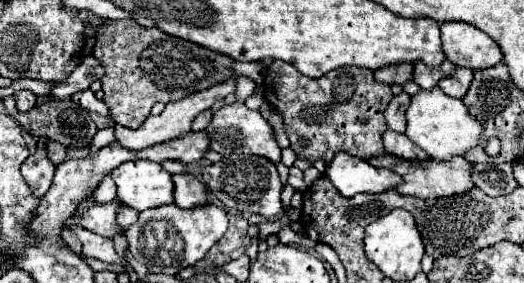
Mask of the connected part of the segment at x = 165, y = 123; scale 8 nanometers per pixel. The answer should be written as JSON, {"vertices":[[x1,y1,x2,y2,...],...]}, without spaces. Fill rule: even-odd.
{"vertices":[[227,80,223,84,217,84,209,90,203,90,199,94,189,94,187,98,179,100,179,102,169,102,163,110,163,114,159,116,149,116,141,128,137,130,129,130,125,126,115,126,115,142,129,148,129,150,141,150,141,148,149,148,149,146,155,146,155,144,161,144,161,142,167,142,167,140,173,140,173,138,179,138,181,134,187,134,191,130,191,122,195,120,195,116,207,108,211,108,217,100,223,100,227,94,233,94,235,92,235,80]]}

